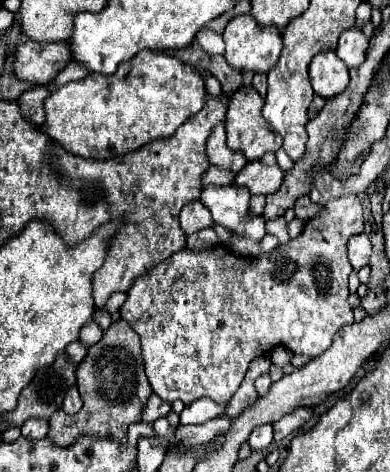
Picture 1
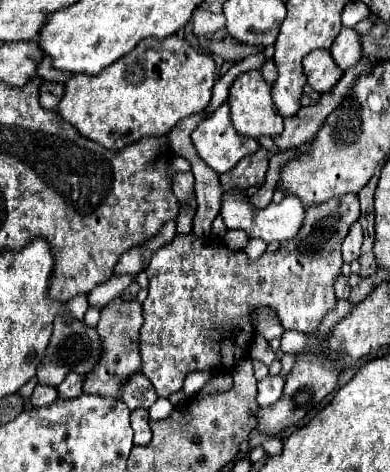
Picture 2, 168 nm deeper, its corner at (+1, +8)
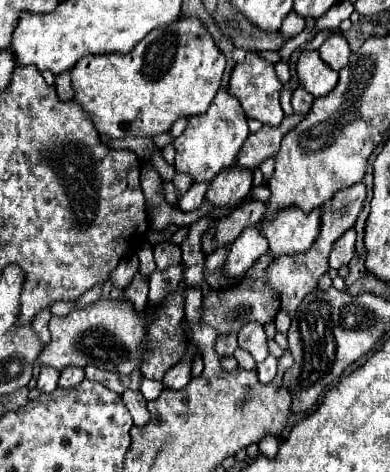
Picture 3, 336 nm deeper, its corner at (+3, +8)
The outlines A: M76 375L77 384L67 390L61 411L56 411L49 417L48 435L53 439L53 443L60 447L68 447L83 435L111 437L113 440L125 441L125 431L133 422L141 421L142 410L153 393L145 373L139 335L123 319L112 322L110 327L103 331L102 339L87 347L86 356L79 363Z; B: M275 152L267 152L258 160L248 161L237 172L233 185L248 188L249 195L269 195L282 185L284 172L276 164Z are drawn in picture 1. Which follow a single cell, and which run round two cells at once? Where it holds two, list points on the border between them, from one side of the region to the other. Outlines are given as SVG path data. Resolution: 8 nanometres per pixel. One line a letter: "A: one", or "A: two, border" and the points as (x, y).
A: two, border (76, 386), (82, 400), (81, 408), (74, 415), (61, 411)
B: one

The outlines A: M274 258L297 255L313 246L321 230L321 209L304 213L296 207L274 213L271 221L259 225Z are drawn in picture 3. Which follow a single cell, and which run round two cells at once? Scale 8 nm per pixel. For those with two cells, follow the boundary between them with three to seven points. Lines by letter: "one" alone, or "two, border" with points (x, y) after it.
A: one

